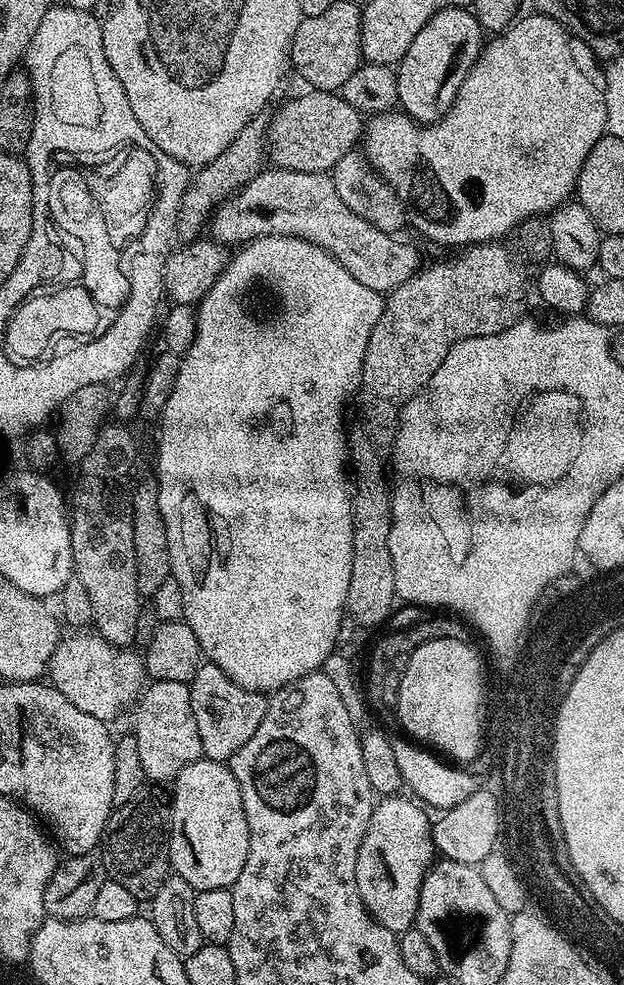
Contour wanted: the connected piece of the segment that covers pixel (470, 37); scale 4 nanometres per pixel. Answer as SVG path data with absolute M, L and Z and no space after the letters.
M437 7L436 13L418 30L410 50L401 58L395 69L397 98L404 115L417 124L436 124L452 109L466 74L480 57L480 49L486 43L486 32L480 27L476 15L467 7Z

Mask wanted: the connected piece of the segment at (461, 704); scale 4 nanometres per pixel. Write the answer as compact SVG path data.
M439 638L418 646L406 662L394 715L409 732L409 737L433 749L441 748L445 757L453 756L453 761L471 762L477 756L474 750L476 733L480 730L476 728L480 718L476 714L479 692L478 664L472 652L465 650L464 644L453 645L447 638Z

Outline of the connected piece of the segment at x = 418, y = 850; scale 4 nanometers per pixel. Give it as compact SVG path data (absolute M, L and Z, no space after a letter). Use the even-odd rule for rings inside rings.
M397 794L377 799L370 814L370 822L366 826L366 834L362 838L362 846L358 849L356 885L364 908L383 928L397 934L401 934L415 925L416 911L420 901L420 887L424 881L424 875L432 867L434 857L437 855L436 847L432 843L433 821L428 820L428 816L423 810L425 811L408 794Z

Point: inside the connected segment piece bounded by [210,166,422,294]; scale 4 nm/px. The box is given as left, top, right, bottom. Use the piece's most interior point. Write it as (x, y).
(278, 202)

